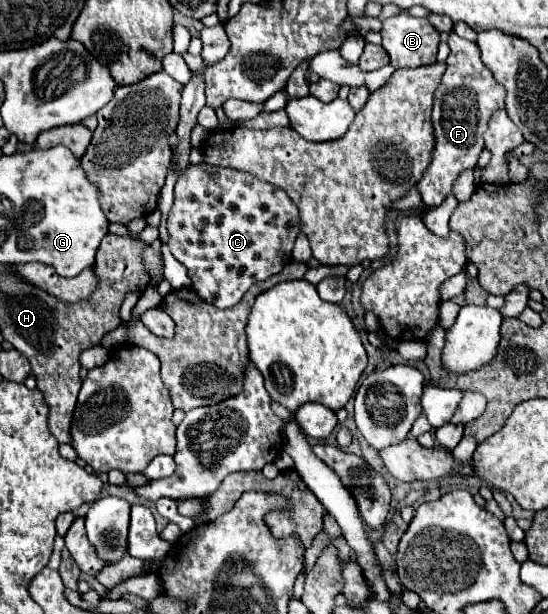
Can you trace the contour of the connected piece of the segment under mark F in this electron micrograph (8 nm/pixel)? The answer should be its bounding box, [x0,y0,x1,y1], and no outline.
[416,33,504,207]

